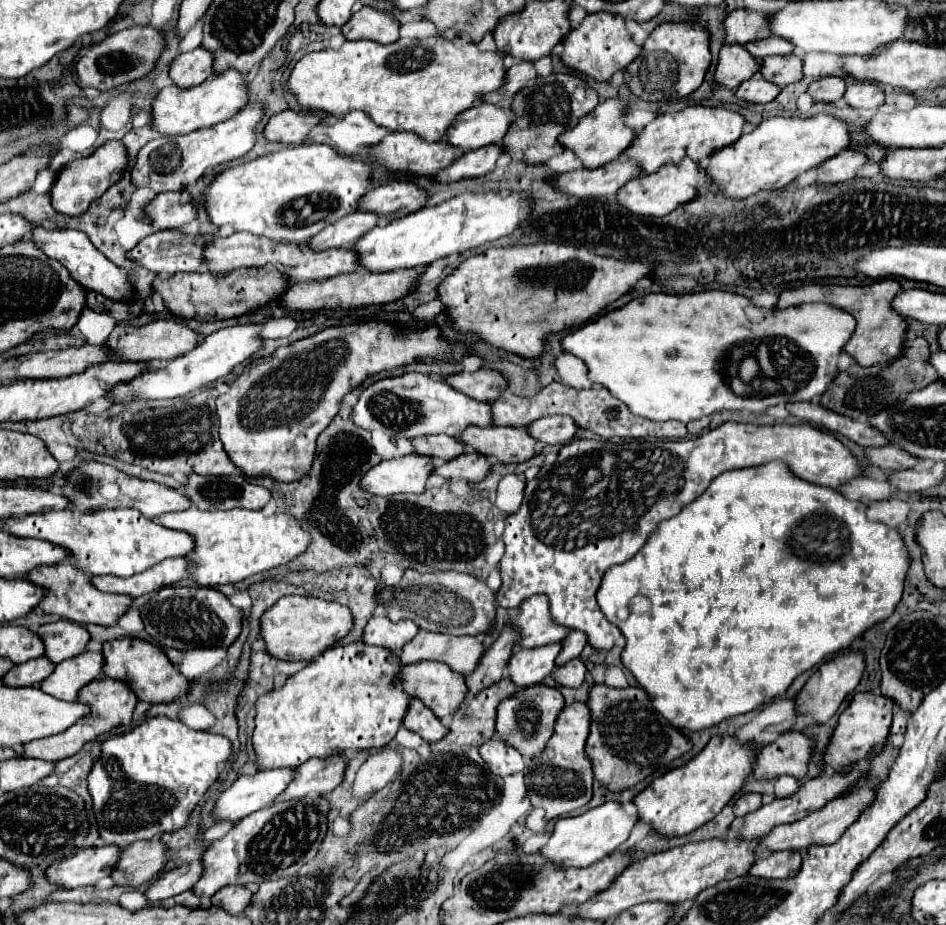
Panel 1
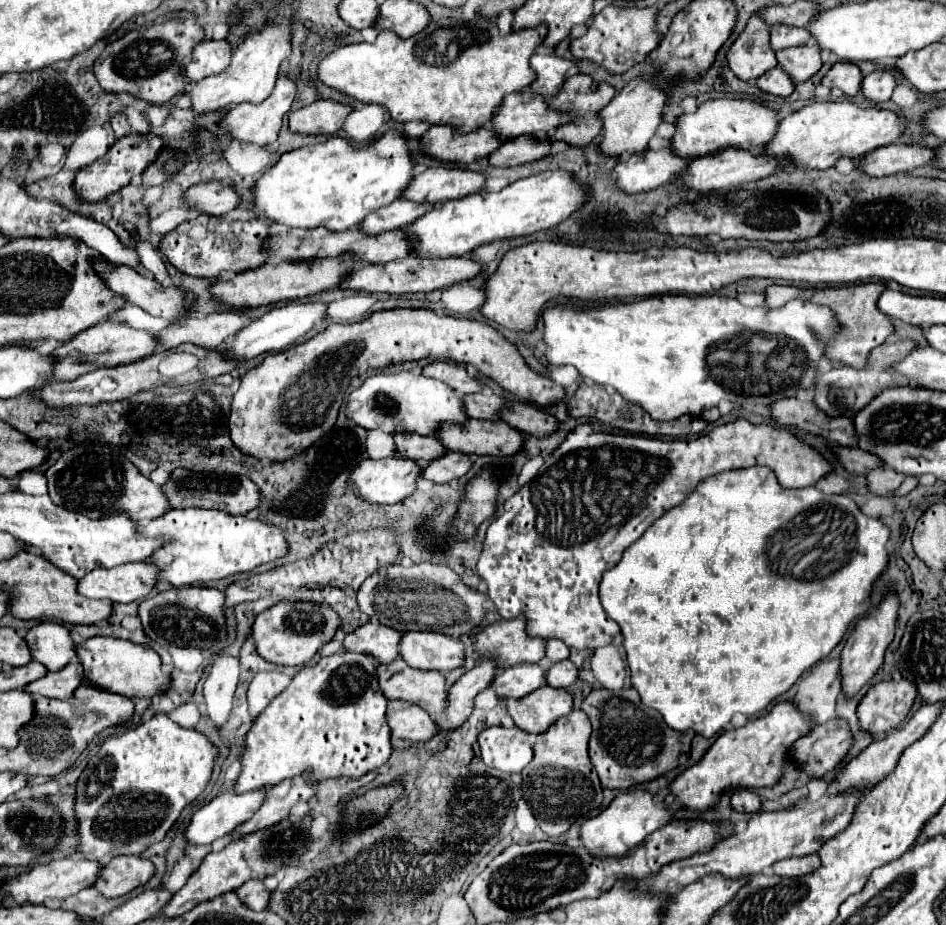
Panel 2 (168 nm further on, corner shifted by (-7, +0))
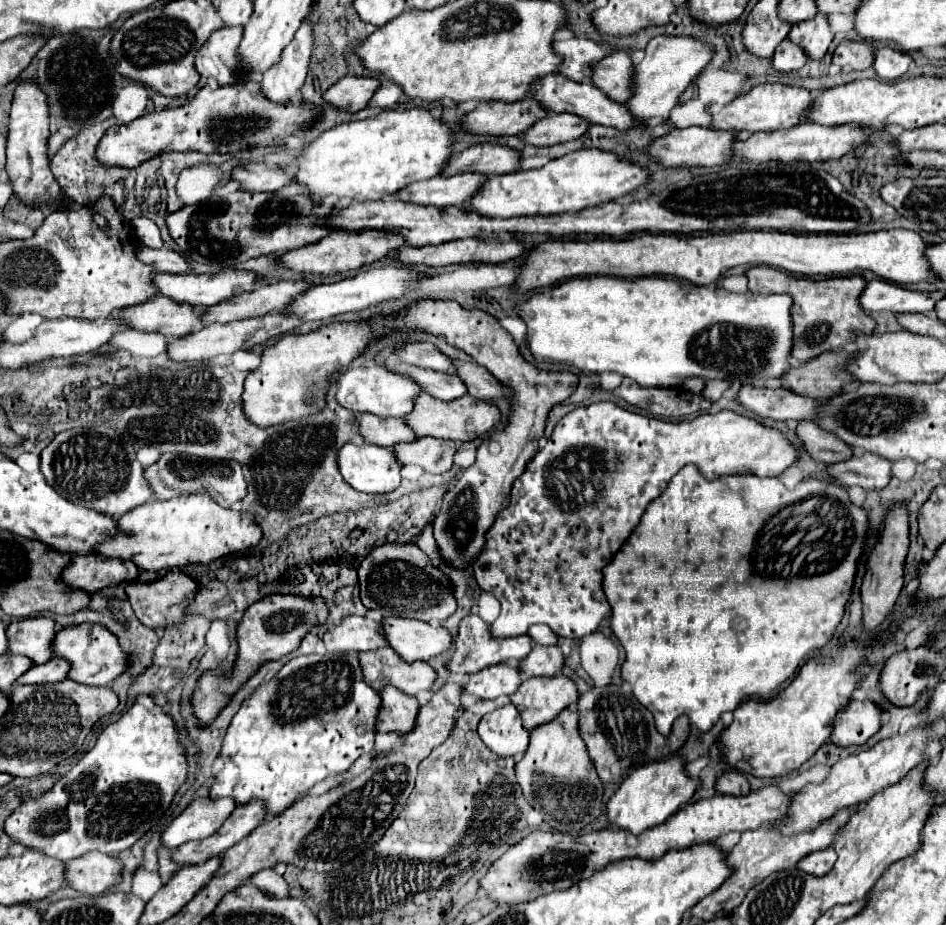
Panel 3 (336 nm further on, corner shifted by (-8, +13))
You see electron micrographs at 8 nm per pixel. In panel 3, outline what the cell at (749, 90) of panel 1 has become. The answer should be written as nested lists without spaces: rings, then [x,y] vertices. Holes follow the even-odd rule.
[[[783,39],[773,55],[773,67],[777,71],[797,71],[809,61],[809,55],[791,39]]]

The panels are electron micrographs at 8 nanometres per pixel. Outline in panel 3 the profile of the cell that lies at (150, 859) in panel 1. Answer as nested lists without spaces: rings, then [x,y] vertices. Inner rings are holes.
[[[87,853],[65,863],[65,883],[83,895],[101,895],[117,883],[121,867],[117,857]]]

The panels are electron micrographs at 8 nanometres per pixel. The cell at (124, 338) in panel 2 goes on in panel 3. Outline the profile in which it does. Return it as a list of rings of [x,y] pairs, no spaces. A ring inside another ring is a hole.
[[[155,297],[143,305],[123,309],[121,317],[129,317],[129,325],[137,331],[157,331],[165,337],[185,337],[203,327],[205,307],[175,303],[169,297]]]

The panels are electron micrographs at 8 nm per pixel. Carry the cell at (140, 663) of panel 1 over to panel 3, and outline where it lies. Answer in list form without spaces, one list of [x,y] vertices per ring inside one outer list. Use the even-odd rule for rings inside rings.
[[[81,623],[81,625],[69,625],[61,631],[55,633],[51,651],[57,657],[65,657],[71,665],[67,679],[73,679],[83,685],[97,685],[97,687],[107,687],[115,677],[119,677],[125,667],[127,667],[127,657],[125,651],[119,647],[117,637],[107,631],[103,625],[93,625],[93,623]]]

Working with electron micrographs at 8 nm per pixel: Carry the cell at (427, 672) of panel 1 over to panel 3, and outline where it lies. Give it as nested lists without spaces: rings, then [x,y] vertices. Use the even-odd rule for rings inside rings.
[[[389,647],[359,653],[359,665],[365,683],[375,691],[381,691],[383,685],[393,685],[407,695],[417,695],[419,691],[429,691],[437,679],[437,673],[425,661],[405,663]]]

